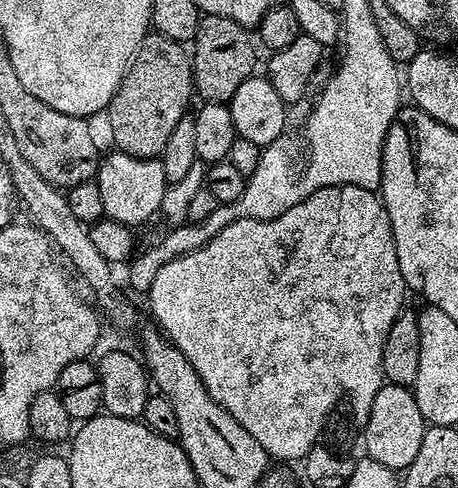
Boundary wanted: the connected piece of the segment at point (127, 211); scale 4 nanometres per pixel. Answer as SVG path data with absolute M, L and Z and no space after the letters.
M115 149L112 155L104 154L97 172L101 189L101 205L106 218L123 227L139 229L142 223L158 216L162 209L162 198L168 187L162 158L142 159Z

